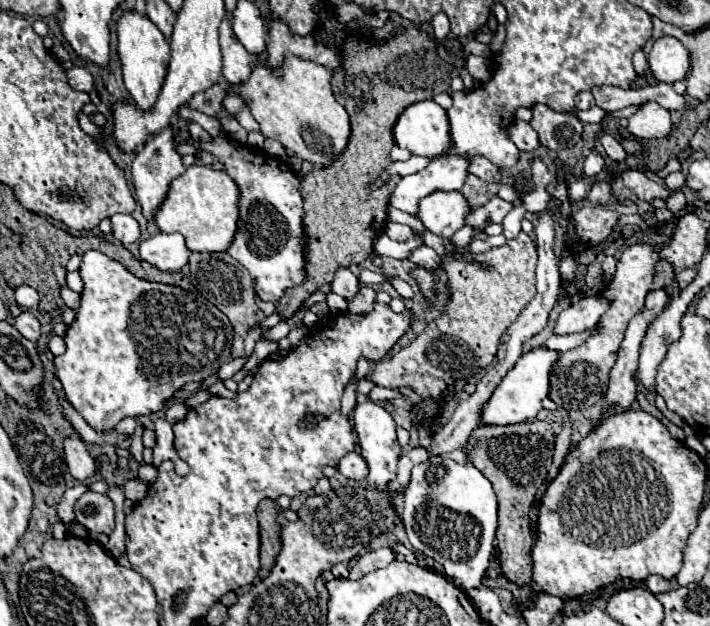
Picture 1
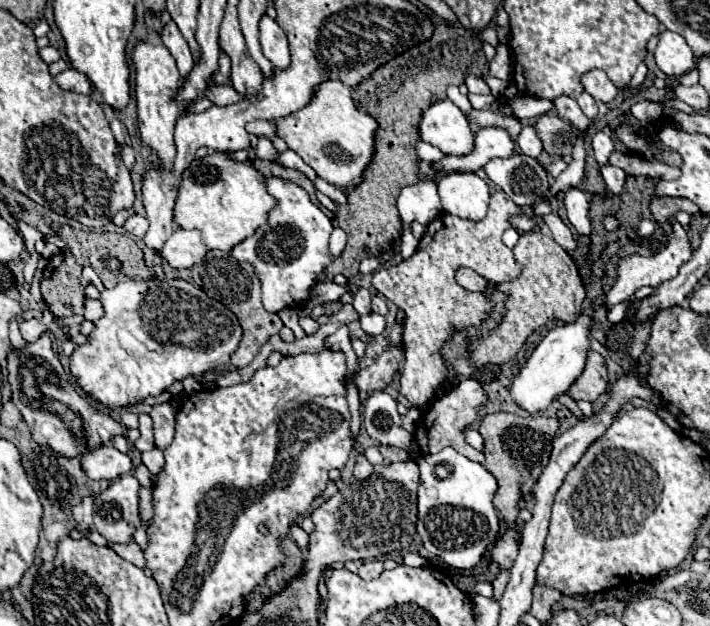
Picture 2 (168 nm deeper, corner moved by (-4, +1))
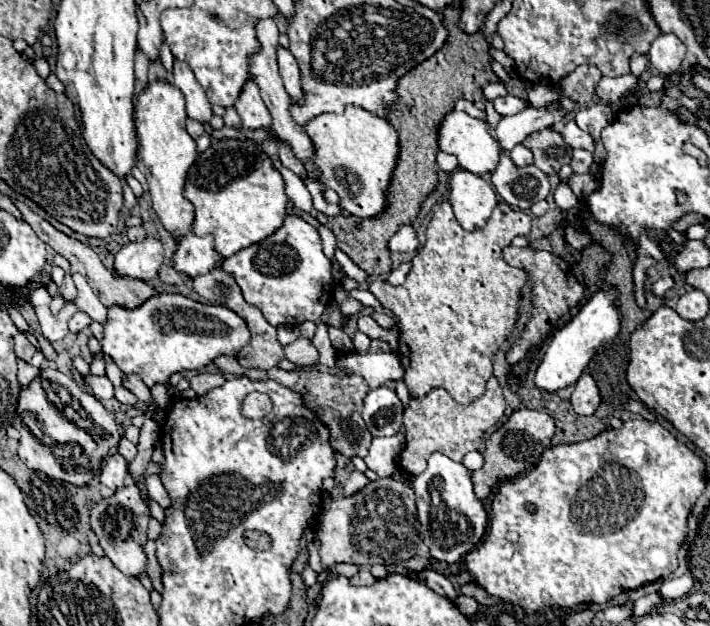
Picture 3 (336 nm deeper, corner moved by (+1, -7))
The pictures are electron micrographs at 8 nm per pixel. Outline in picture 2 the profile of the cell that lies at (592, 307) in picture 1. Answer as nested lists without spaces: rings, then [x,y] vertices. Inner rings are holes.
[[[672,220],[672,234],[668,238],[668,244],[658,254],[654,254],[654,256],[638,256],[638,254],[632,254],[632,256],[622,258],[620,264],[618,264],[618,276],[616,276],[616,282],[614,282],[612,290],[608,294],[604,294],[602,298],[596,298],[594,304],[596,306],[600,306],[600,304],[614,306],[614,304],[622,302],[624,298],[628,298],[630,294],[634,294],[640,286],[658,286],[658,284],[662,284],[666,280],[672,280],[678,274],[680,266],[692,258],[692,252],[694,250],[690,246],[690,240],[688,240],[686,230],[678,222]]]

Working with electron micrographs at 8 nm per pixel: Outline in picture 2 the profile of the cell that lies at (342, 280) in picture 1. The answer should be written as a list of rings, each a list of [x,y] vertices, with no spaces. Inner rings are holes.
[[[360,288],[356,294],[354,294],[354,310],[360,314],[360,316],[366,316],[370,314],[370,300],[372,300],[372,294],[366,290],[366,288]]]

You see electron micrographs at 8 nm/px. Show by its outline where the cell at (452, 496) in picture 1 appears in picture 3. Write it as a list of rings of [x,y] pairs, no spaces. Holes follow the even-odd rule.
[[[439,452],[431,454],[427,470],[413,478],[413,492],[417,496],[421,538],[435,560],[455,564],[481,544],[487,528],[487,512],[473,492],[471,472],[461,462],[453,462]]]

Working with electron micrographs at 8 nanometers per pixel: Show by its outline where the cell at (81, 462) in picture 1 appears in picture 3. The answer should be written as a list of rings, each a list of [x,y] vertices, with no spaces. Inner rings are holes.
[[[121,454],[115,456],[107,456],[107,460],[103,460],[101,472],[99,472],[99,482],[109,486],[109,488],[121,488],[123,482],[127,478],[127,462]]]

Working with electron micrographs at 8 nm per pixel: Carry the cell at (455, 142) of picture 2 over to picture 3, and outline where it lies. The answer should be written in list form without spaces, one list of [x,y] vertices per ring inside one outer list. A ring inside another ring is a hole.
[[[451,110],[445,114],[439,126],[439,150],[453,154],[459,162],[459,168],[469,170],[473,174],[483,174],[483,172],[493,172],[497,166],[497,160],[501,156],[501,148],[497,148],[497,140],[493,140],[493,132],[489,126],[477,118],[467,116],[465,112]]]

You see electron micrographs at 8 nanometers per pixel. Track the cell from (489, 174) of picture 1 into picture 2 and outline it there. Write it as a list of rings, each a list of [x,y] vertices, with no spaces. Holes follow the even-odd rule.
[[[512,154],[508,158],[494,158],[484,166],[488,178],[500,186],[516,204],[534,204],[548,188],[548,174],[530,156]]]

